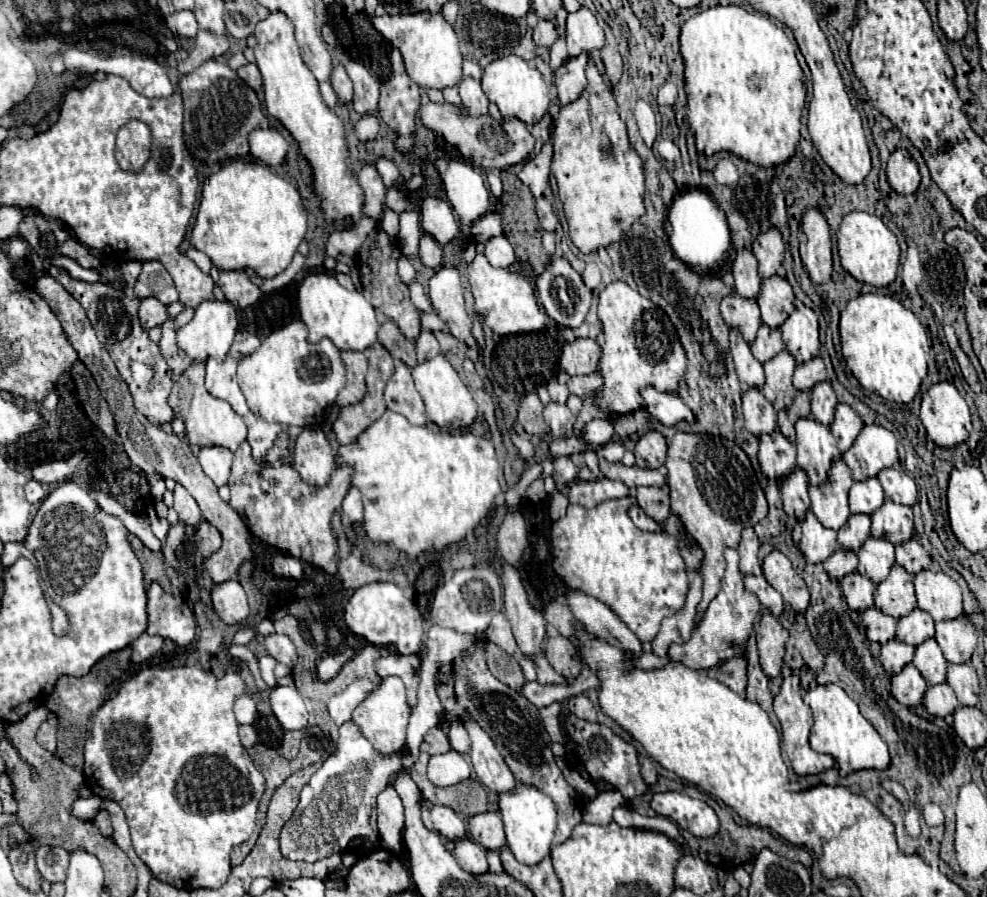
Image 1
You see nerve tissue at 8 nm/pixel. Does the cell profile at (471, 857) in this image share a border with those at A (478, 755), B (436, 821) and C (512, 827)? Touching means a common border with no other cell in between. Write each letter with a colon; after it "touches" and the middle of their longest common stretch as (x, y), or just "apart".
A: apart
B: touches (459, 837)
C: apart

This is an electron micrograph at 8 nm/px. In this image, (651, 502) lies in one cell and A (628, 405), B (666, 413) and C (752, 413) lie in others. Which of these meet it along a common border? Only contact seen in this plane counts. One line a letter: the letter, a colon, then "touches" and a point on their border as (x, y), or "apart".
A: apart
B: apart
C: apart

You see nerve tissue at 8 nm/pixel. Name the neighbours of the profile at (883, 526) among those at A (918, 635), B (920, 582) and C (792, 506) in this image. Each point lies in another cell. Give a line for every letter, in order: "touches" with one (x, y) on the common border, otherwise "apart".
A: apart
B: apart
C: apart

